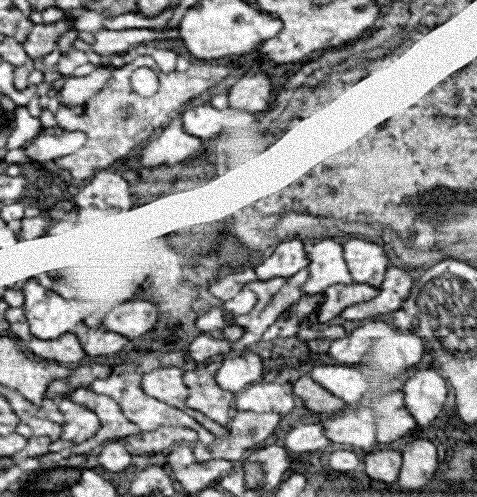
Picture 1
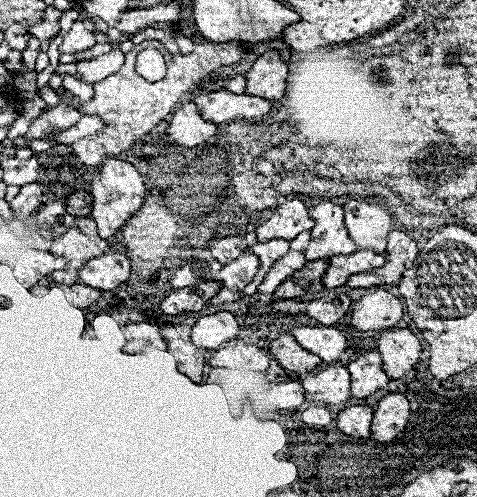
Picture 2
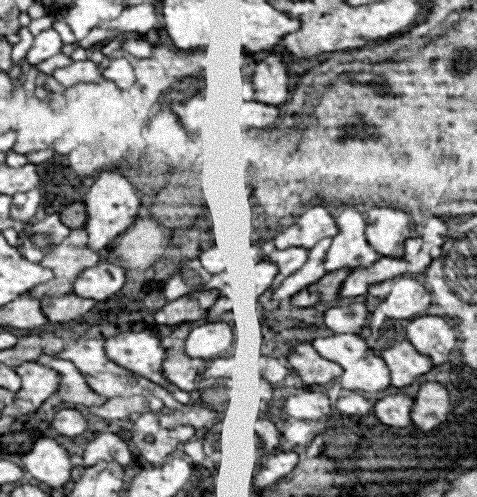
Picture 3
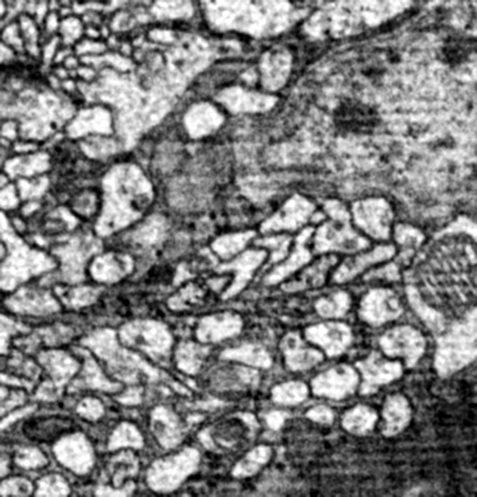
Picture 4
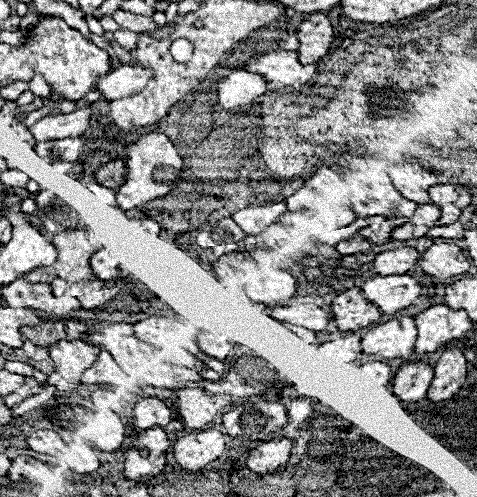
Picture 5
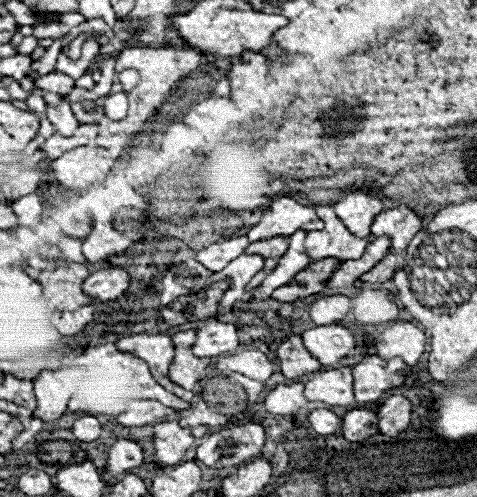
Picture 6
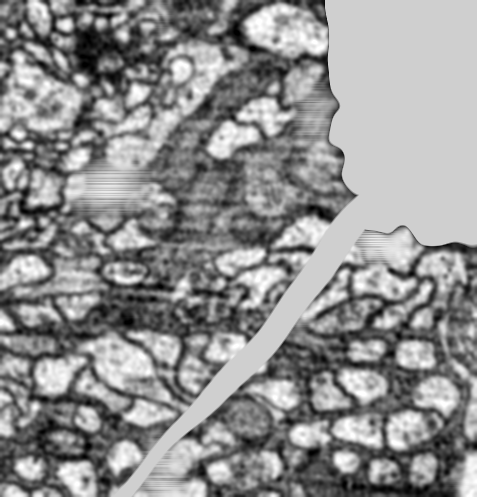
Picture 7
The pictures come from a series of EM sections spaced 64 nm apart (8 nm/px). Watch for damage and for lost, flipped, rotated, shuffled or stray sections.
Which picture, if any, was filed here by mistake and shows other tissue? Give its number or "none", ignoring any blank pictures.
none

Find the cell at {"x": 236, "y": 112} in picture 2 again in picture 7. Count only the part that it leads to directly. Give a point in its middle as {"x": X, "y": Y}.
{"x": 266, "y": 112}

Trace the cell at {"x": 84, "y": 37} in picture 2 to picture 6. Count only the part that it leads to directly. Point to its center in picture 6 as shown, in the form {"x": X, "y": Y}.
{"x": 30, "y": 44}

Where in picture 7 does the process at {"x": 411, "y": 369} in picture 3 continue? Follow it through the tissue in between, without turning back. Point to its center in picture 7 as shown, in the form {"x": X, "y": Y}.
{"x": 410, "y": 427}

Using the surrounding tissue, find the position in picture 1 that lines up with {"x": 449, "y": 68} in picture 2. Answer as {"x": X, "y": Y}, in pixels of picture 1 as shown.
{"x": 453, "y": 110}

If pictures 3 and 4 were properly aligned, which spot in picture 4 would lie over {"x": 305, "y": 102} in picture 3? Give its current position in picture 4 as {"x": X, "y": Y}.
{"x": 305, "y": 92}

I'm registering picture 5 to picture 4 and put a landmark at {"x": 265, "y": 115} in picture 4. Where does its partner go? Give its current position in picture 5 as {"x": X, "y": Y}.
{"x": 299, "y": 89}

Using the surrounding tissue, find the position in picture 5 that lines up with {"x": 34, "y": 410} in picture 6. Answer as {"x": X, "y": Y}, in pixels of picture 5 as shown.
{"x": 51, "y": 375}

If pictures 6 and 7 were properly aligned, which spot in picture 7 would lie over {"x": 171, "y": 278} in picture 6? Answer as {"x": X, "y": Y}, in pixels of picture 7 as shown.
{"x": 185, "y": 279}

